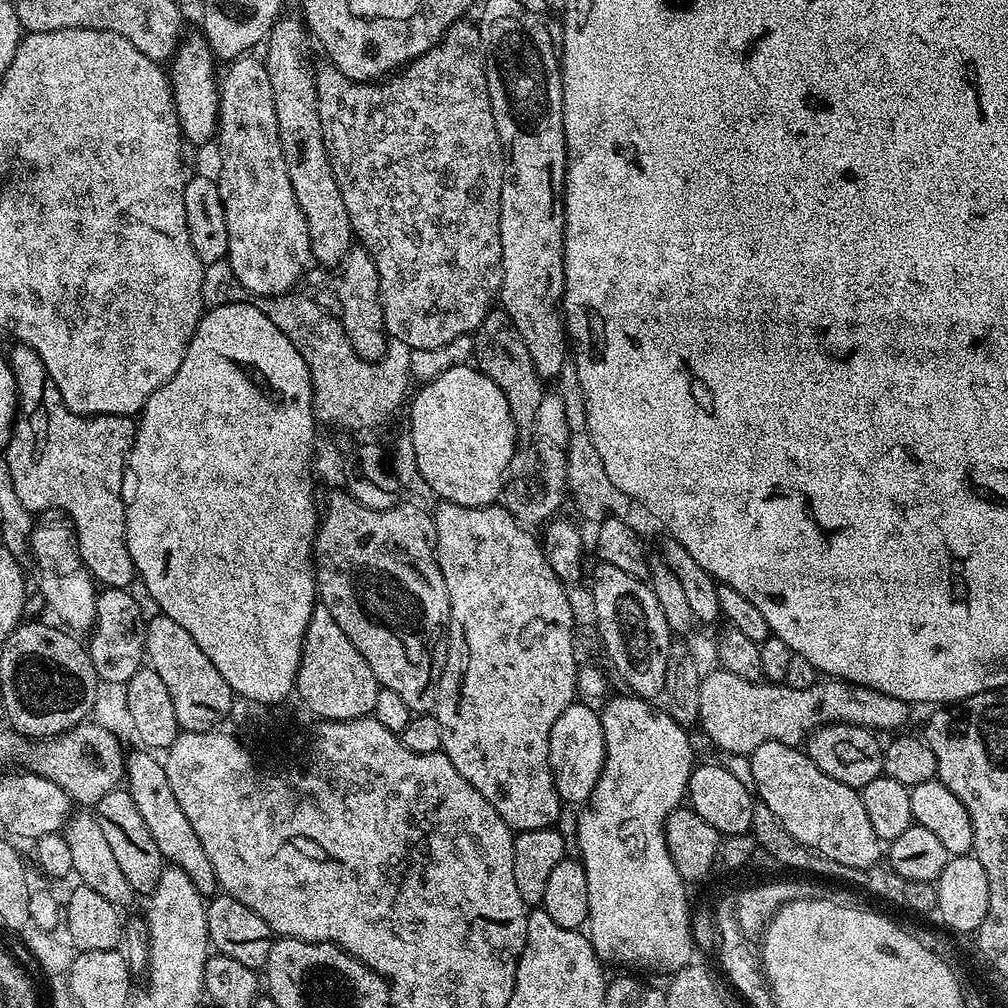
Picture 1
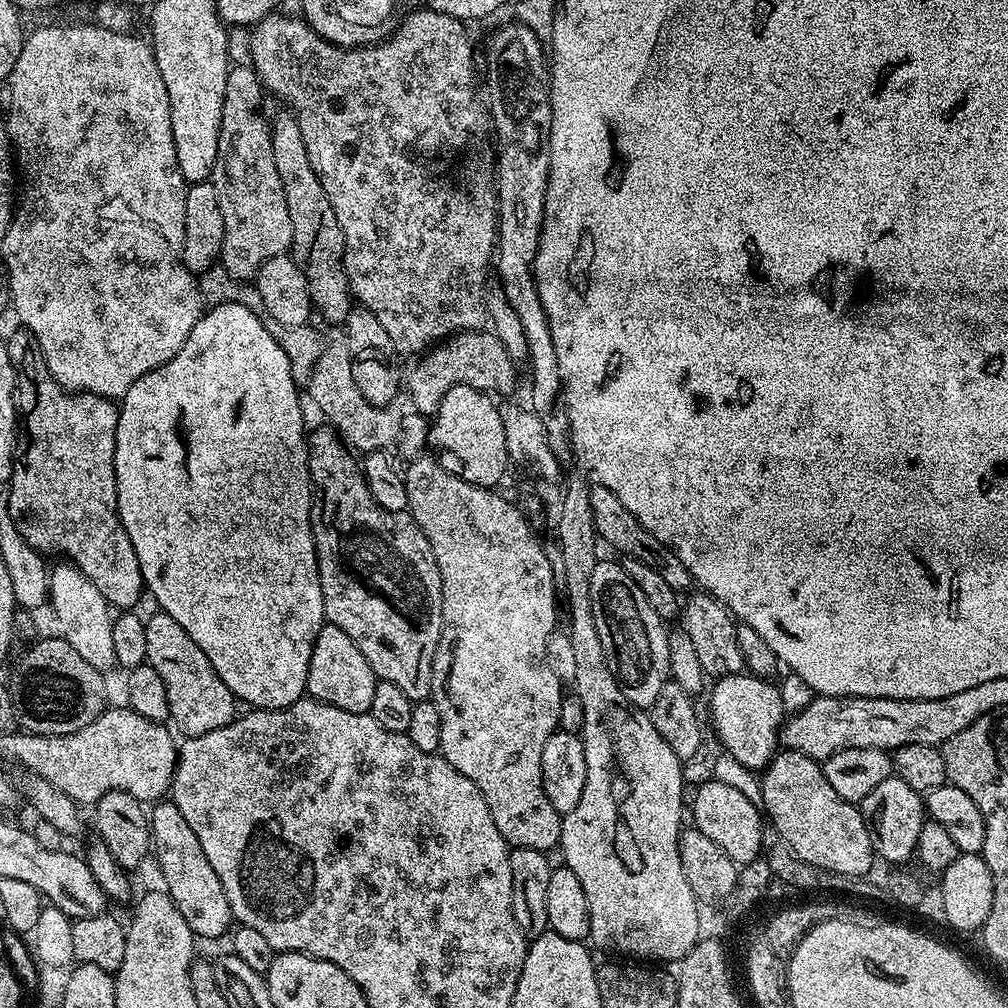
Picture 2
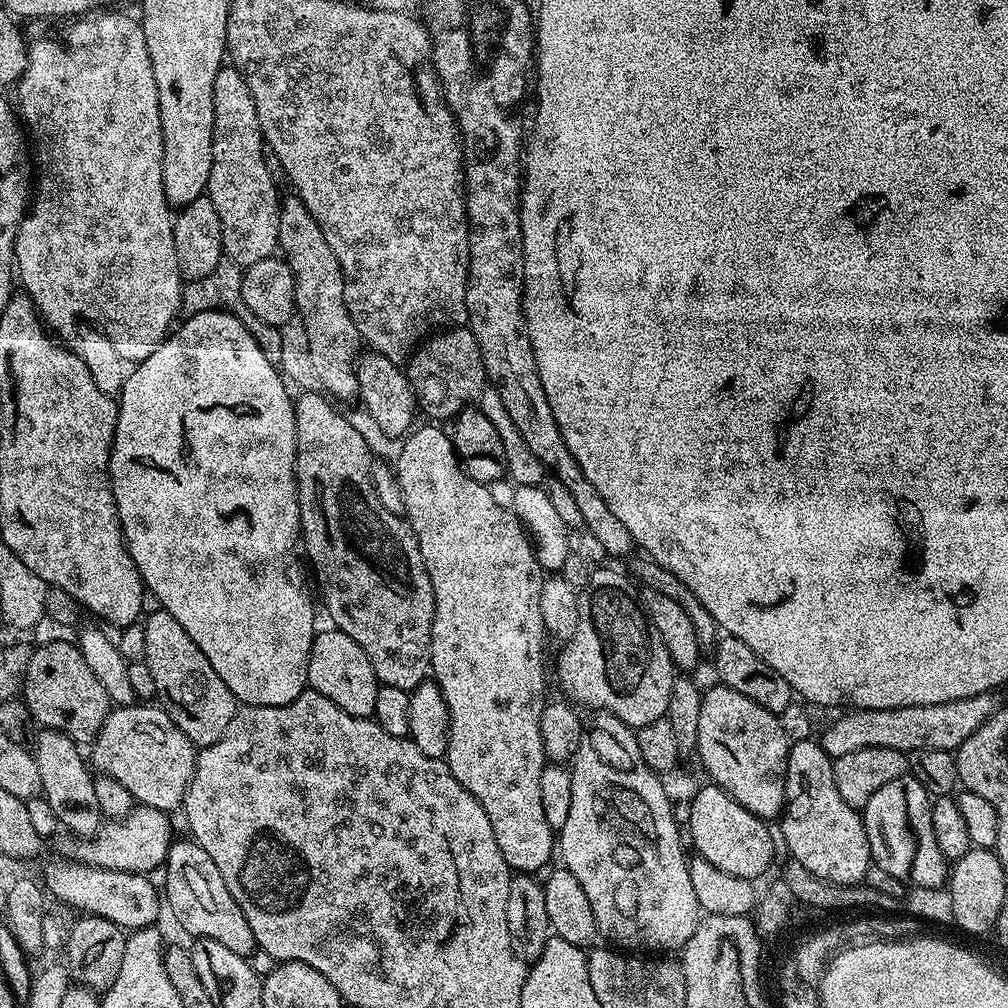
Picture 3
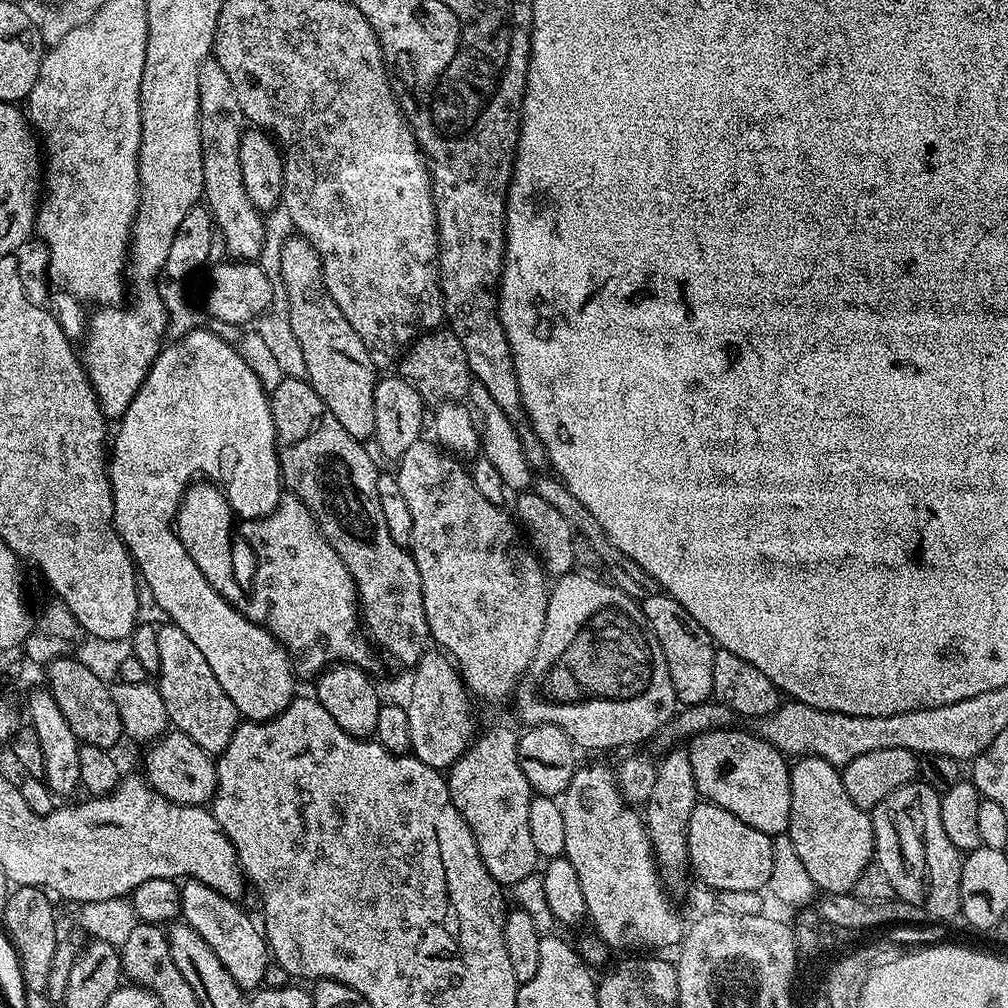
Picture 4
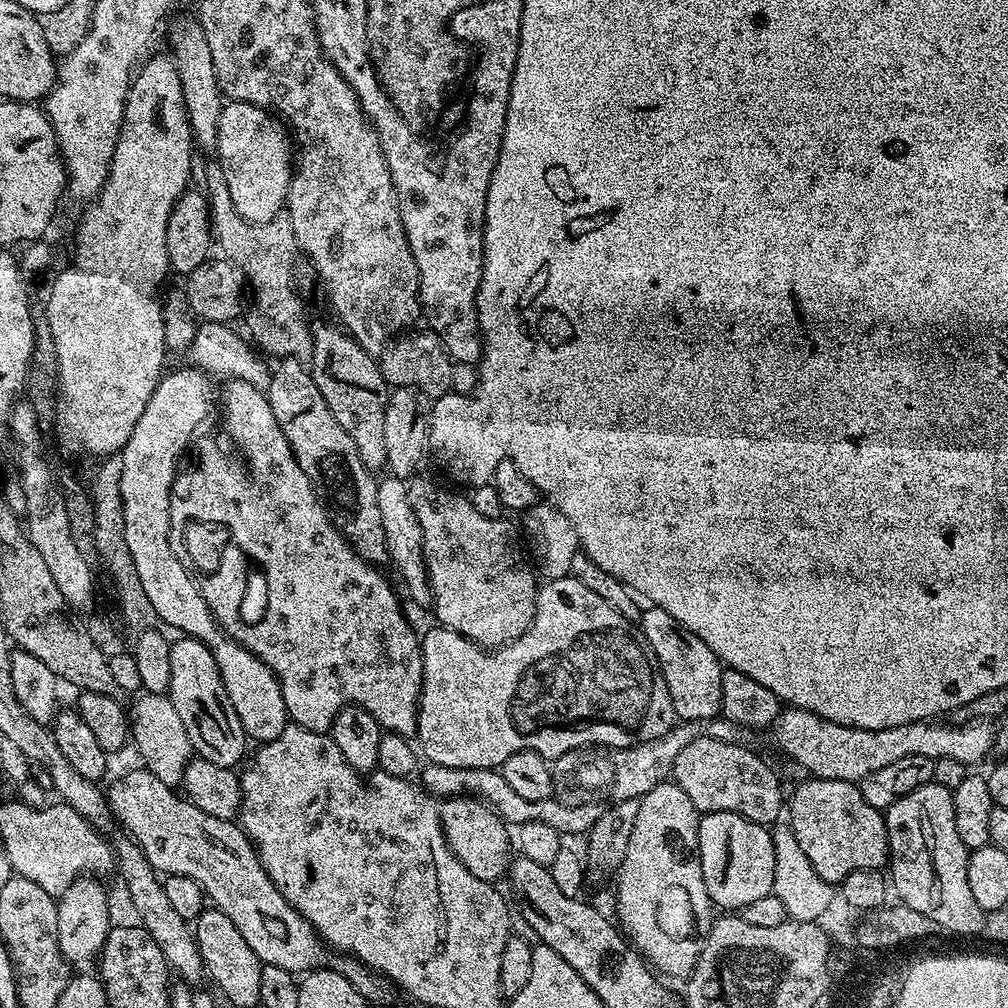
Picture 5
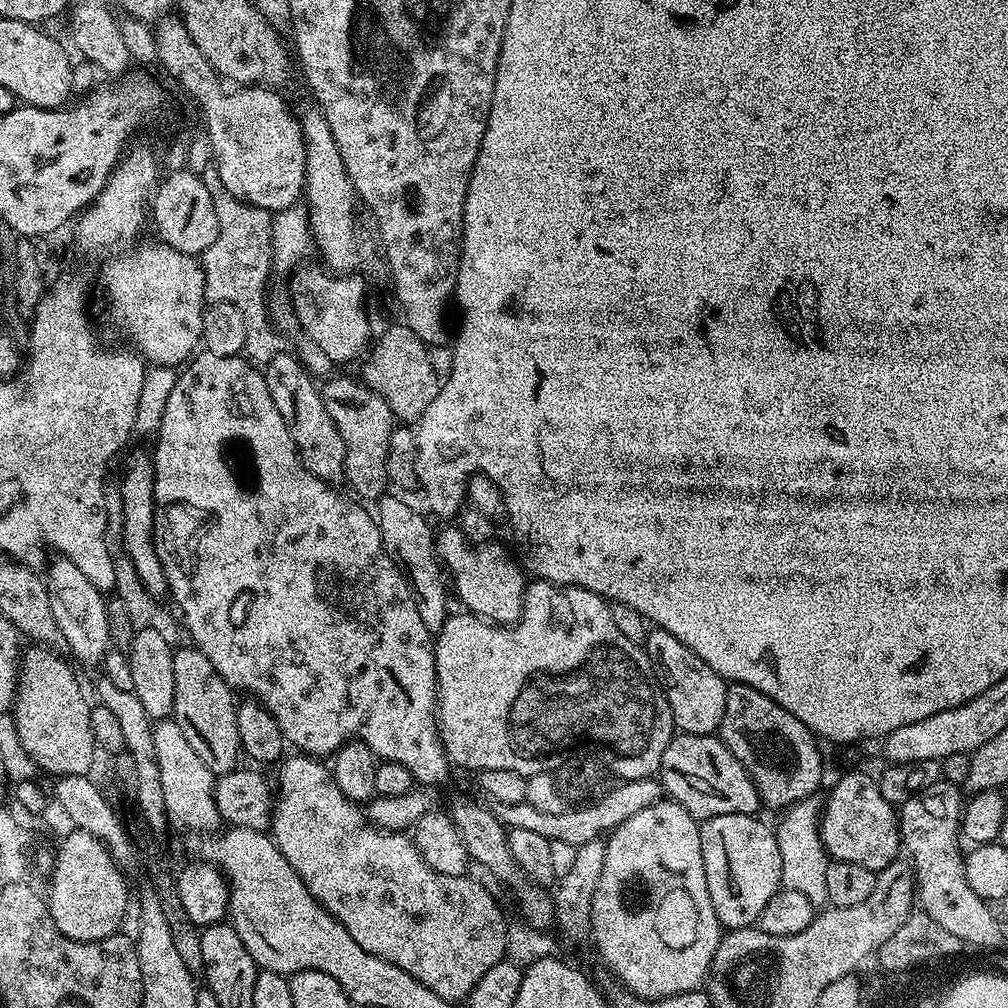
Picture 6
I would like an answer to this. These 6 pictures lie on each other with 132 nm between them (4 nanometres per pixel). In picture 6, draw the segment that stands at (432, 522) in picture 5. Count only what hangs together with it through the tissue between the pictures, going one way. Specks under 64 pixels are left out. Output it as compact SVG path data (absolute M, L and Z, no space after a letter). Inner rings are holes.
M444 526L441 532L439 529L435 533L435 537L436 554L450 577L450 588L455 599L457 596L464 603L461 605L473 616L480 616L501 626L515 624L524 609L526 587L526 572L518 563L517 557L512 557L502 545L496 544L497 542L472 544L462 534L459 526Z

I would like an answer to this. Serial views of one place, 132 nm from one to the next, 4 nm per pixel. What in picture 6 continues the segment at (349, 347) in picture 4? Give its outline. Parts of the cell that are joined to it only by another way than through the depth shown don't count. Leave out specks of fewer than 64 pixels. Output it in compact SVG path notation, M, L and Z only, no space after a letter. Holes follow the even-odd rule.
M332 374L323 381L322 395L326 402L326 410L330 410L330 418L334 418L334 426L338 426L338 434L342 434L342 442L346 446L344 463L346 484L357 492L355 495L361 501L376 502L390 488L386 458L390 434L394 427L394 417L390 406L374 389L357 377L356 380L352 376Z

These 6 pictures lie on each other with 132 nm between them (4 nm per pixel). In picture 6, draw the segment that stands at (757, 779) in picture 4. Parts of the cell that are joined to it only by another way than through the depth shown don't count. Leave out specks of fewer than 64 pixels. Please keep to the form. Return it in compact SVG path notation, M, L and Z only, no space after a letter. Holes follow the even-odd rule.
M716 734L673 735L666 746L666 754L662 754L658 779L665 793L700 822L735 812L743 816L756 816L762 808L760 795L750 774Z

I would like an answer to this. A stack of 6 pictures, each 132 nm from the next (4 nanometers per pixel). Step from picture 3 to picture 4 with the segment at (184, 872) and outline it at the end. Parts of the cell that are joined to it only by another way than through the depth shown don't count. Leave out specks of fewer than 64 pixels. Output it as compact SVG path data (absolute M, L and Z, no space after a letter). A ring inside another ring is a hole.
M185 879L180 884L180 916L183 923L202 934L206 946L214 950L218 962L230 970L230 978L234 978L240 988L256 990L263 985L266 968L270 963L268 942L257 921L255 924L240 906L237 901L218 894L218 890L198 880Z

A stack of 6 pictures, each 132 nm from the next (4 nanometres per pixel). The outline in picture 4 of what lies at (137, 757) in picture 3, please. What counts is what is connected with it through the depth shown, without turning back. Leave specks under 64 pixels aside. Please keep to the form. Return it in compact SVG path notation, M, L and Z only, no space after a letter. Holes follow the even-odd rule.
M169 730L149 748L152 749L144 758L142 756L142 772L152 789L175 804L204 806L211 801L216 792L216 761L209 752L202 750L202 746L198 746L198 742L194 742L194 738L185 732Z

